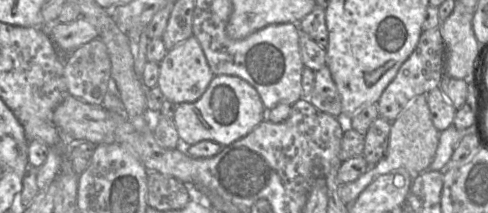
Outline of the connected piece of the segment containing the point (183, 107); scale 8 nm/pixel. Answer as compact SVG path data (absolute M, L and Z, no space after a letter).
M215 75L198 100L177 105L173 120L187 145L211 140L225 147L250 133L267 118L267 111L258 91L247 81L234 75Z

